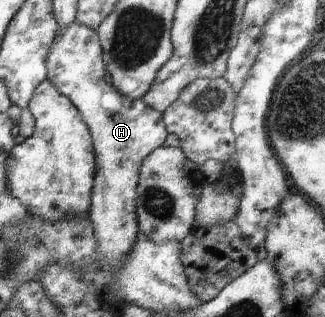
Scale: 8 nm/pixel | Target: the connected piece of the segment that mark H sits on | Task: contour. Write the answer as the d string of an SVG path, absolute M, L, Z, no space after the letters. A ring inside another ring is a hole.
M76 20L58 28L58 33L55 35L50 51L47 53L46 67L47 79L75 105L82 116L83 122L90 130L95 157L95 176L88 216L99 241L100 264L108 264L114 269L118 267L123 256L126 255L139 234L136 219L136 188L139 180L139 170L143 159L156 148L163 147L166 141L168 132L162 112L145 104L143 99L131 100L128 96L123 96L115 90L113 85L104 81L106 64L103 60L103 49L100 45L99 35L97 31L83 26Z

